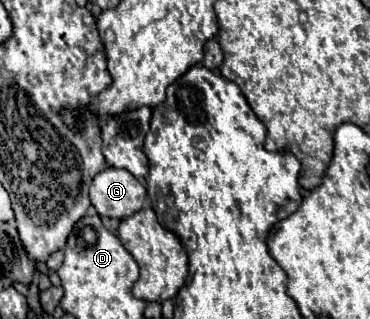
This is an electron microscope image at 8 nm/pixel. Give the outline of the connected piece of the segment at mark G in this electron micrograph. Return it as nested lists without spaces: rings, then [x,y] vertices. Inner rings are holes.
[[[108,167],[94,177],[90,201],[102,217],[124,219],[146,205],[146,187],[132,173]]]

